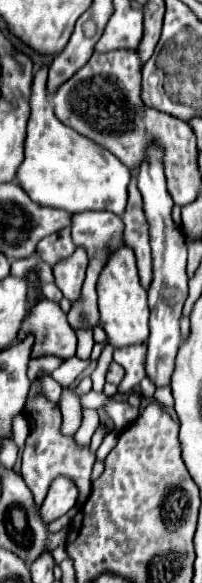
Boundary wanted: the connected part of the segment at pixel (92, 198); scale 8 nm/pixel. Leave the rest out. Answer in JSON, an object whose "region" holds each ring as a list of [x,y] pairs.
{"region":[[[42,68],[34,74],[32,80],[24,160],[16,172],[18,184],[40,206],[62,208],[70,214],[86,210],[110,210],[120,216],[126,208],[130,168],[116,160],[116,156],[112,156],[102,146],[80,136],[78,132],[72,132],[72,128],[56,120],[48,92],[44,88],[46,76],[48,72],[46,68]]]}

